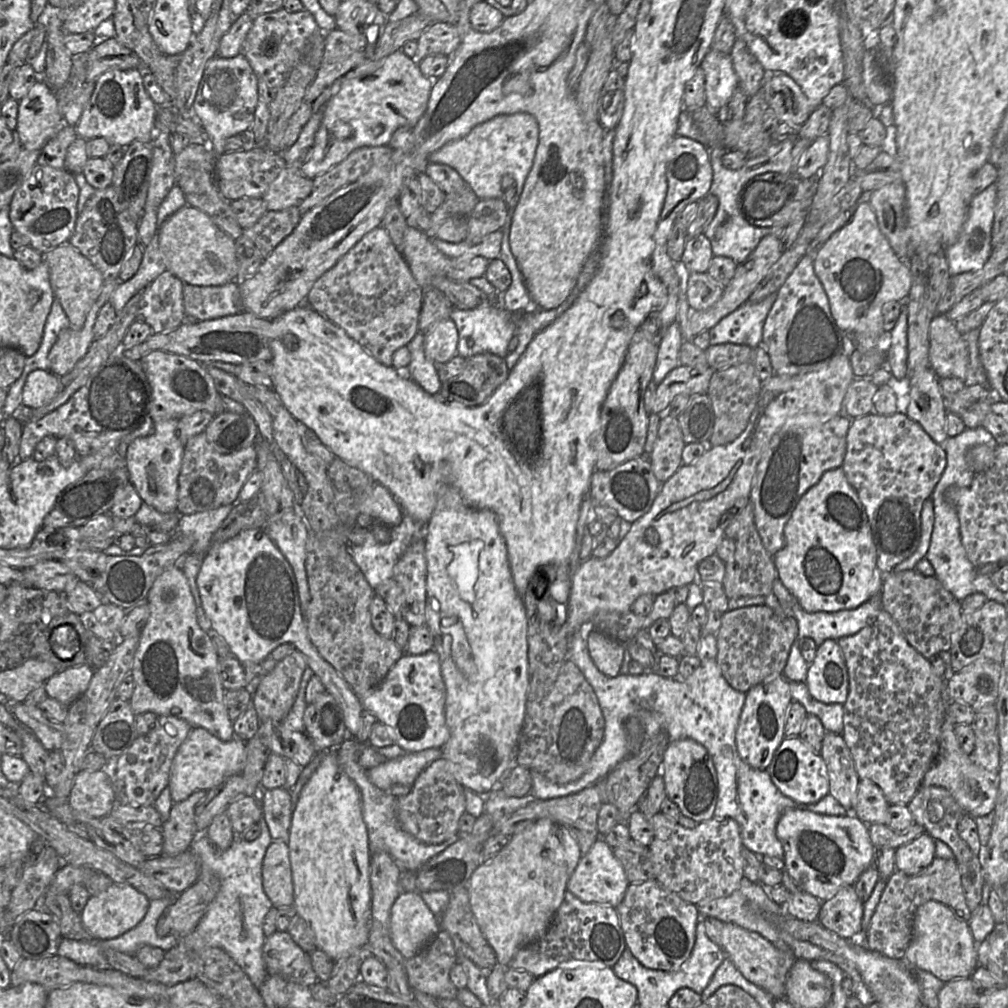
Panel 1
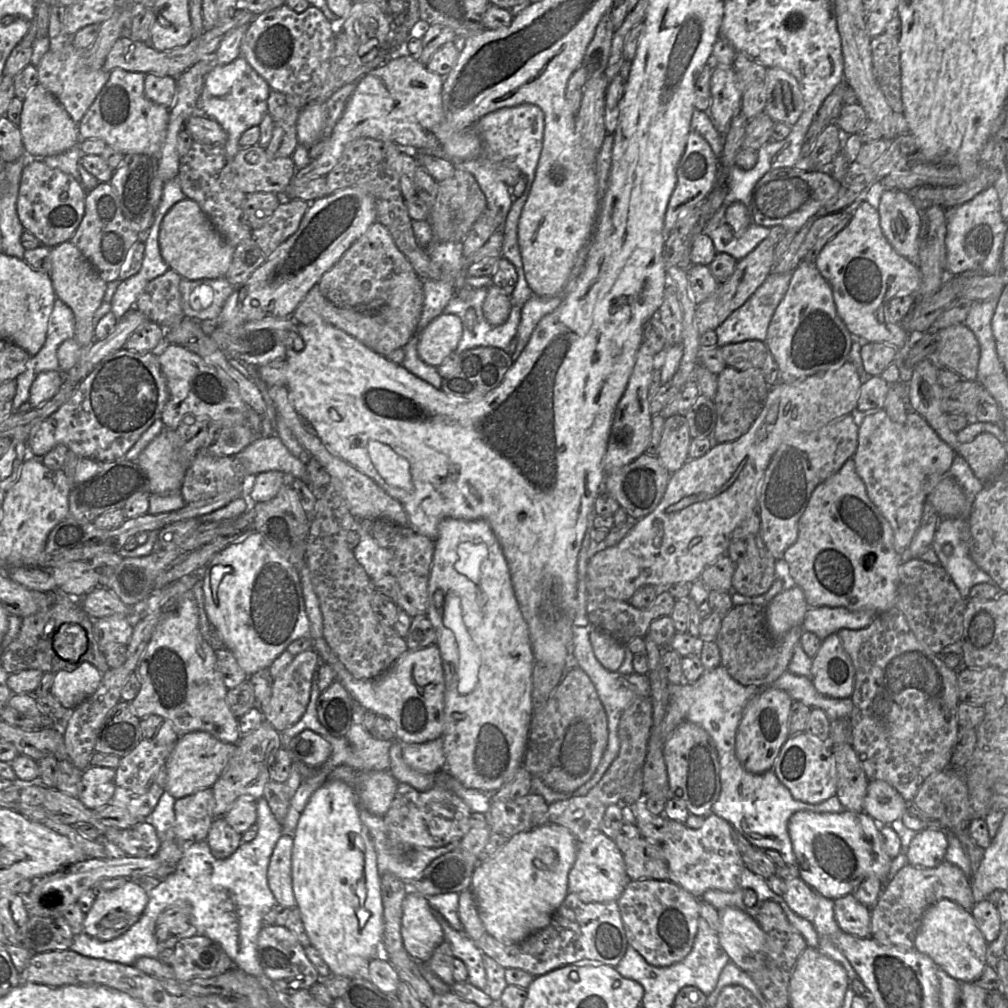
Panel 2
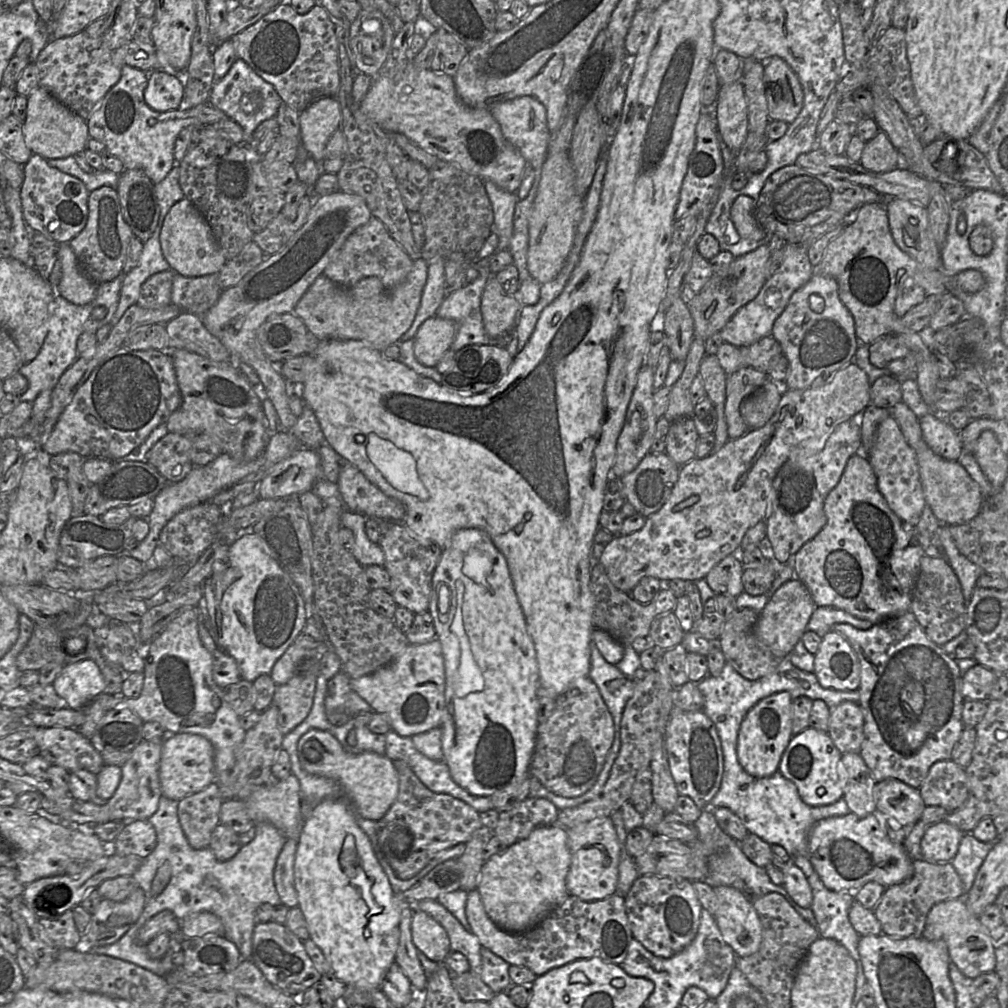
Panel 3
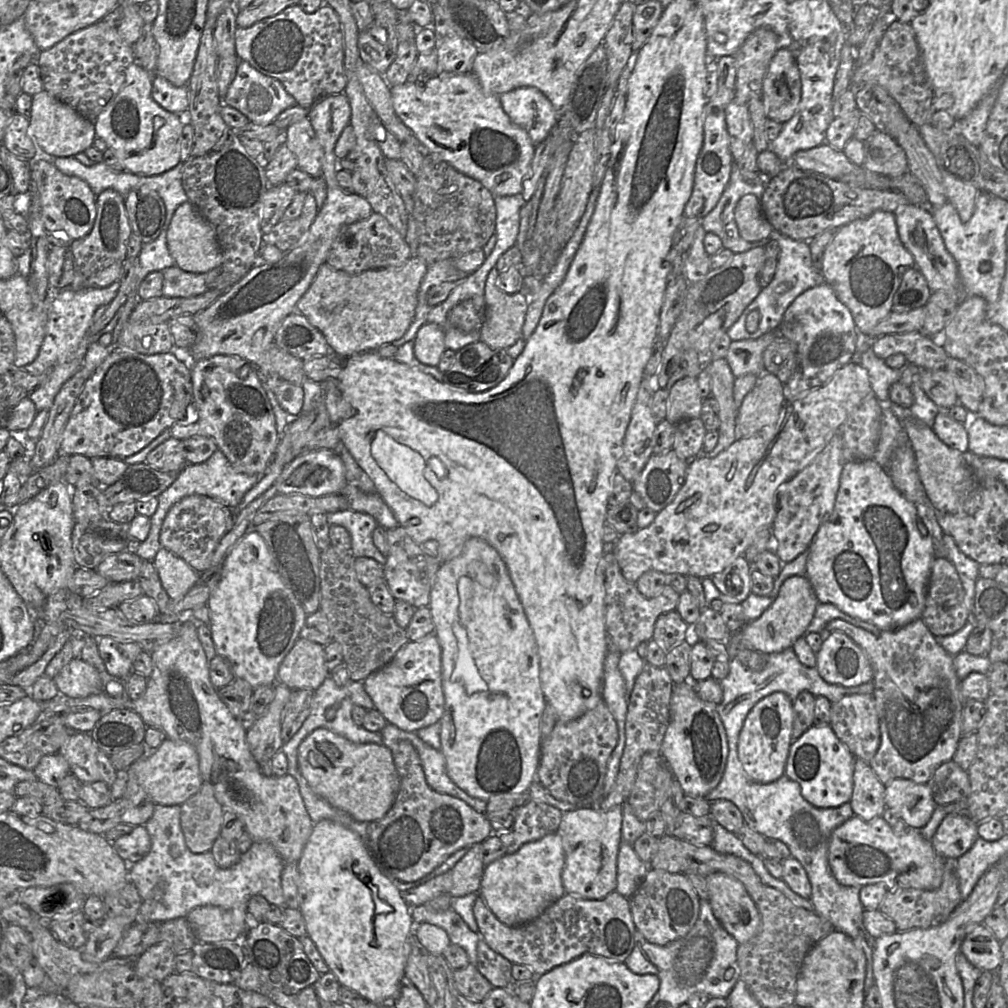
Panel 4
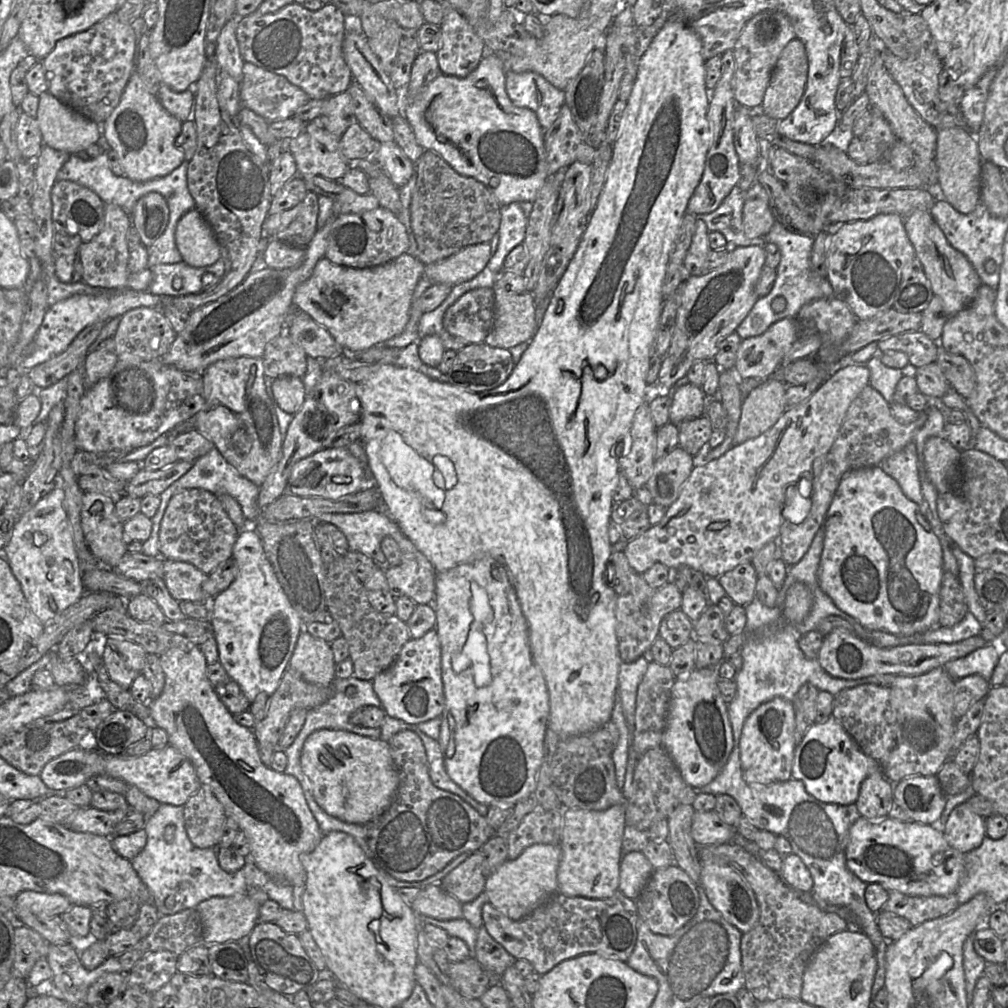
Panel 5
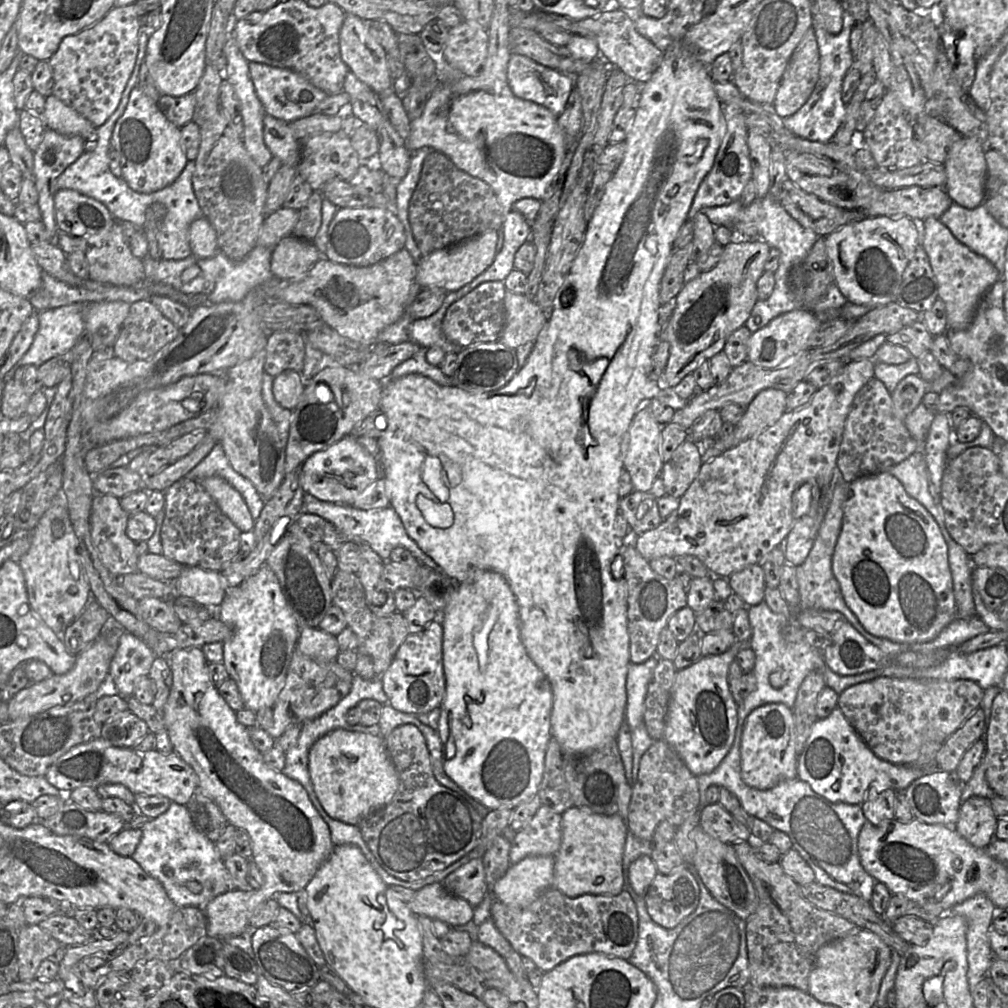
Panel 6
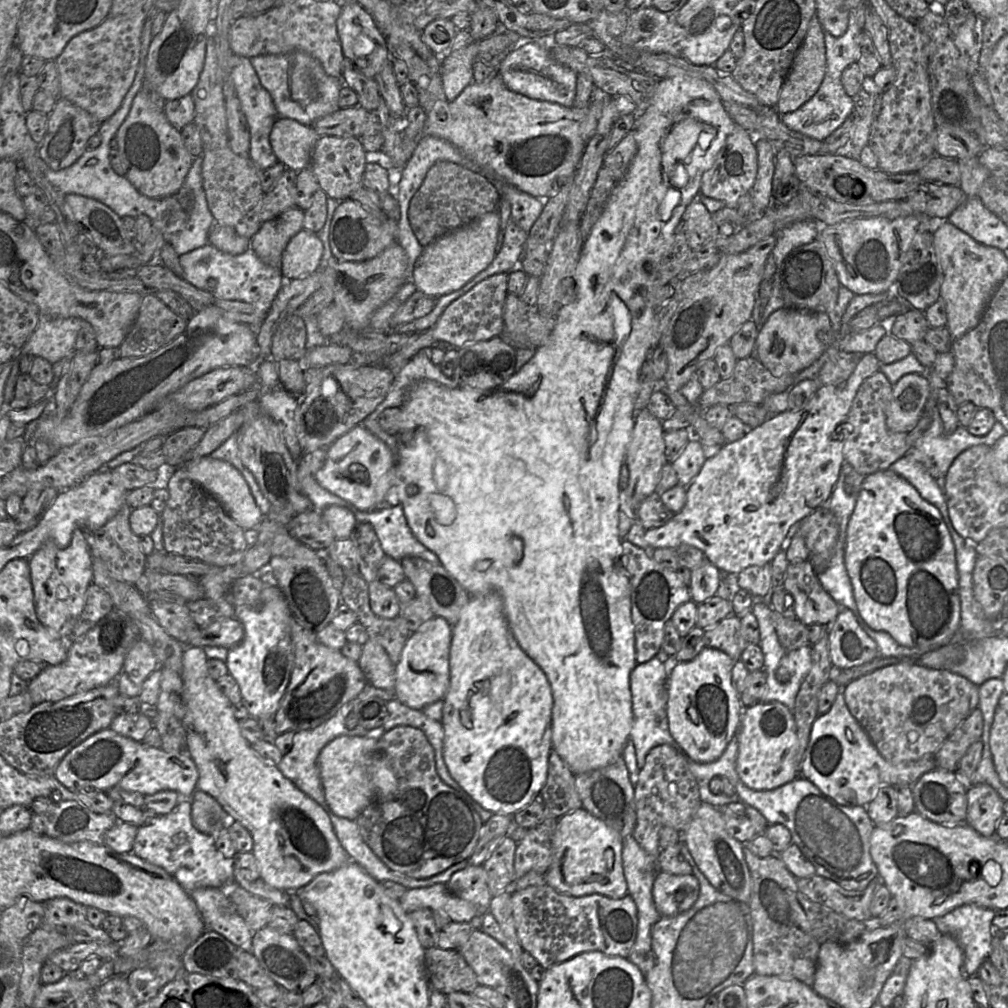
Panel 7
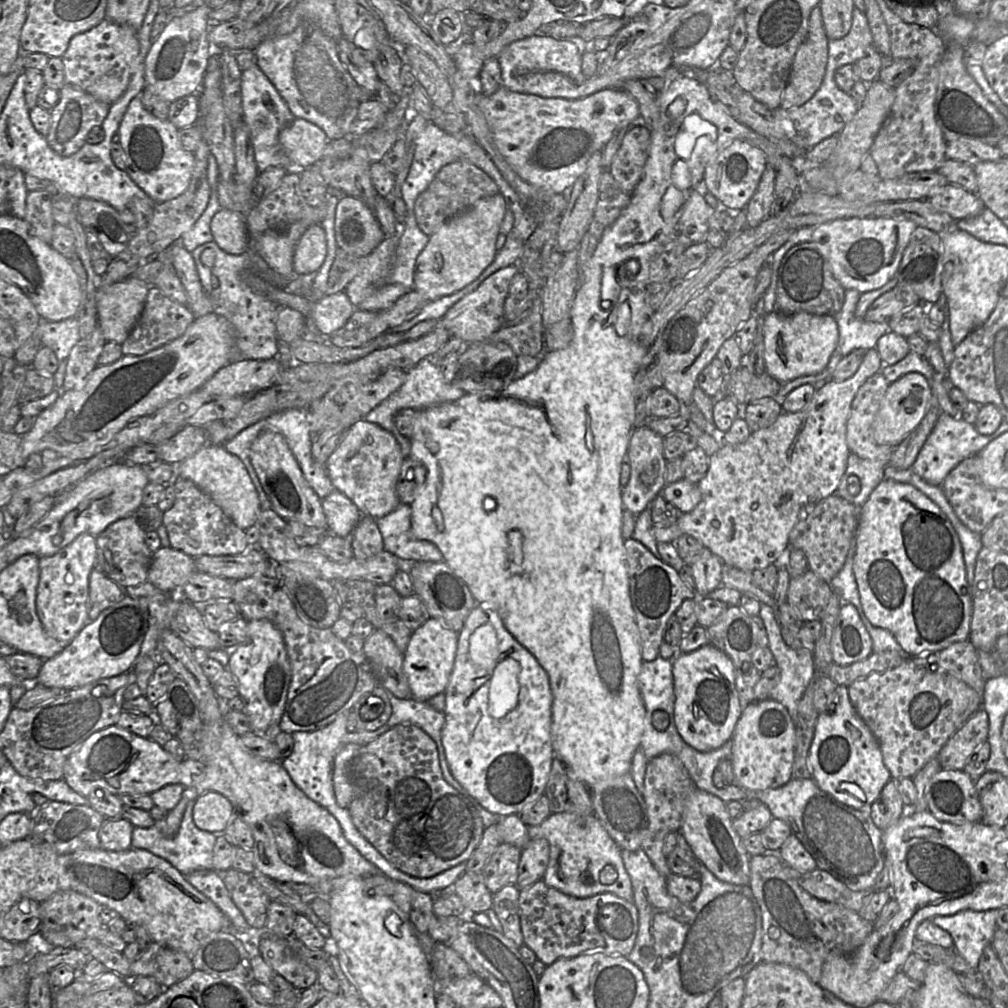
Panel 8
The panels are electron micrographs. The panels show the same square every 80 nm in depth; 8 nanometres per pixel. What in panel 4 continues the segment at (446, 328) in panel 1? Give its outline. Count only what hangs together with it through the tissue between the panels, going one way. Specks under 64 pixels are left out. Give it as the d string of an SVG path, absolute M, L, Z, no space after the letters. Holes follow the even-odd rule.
M426 322L418 330L413 342L417 360L424 365L437 367L446 350L443 329L435 323Z

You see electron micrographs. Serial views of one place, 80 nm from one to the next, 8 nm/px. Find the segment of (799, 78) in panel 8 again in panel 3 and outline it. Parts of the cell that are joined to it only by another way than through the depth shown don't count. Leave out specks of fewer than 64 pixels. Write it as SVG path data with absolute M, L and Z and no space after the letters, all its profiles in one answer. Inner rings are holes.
M772 57L764 63L764 89L770 121L791 124L803 107L804 94L799 79L788 63Z

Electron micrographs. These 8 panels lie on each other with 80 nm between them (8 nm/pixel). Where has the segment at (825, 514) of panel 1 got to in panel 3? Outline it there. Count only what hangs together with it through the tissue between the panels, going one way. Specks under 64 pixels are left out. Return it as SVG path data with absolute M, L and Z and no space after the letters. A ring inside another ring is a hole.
M857 453L848 459L838 484L829 492L824 501L824 512L827 517L825 526L800 548L790 561L794 569L794 577L807 587L816 607L838 608L873 624L908 612L911 605L912 592L920 571L920 559L924 556L924 550L916 540L915 528L907 527L888 506L877 487L877 477L874 470L863 453Z

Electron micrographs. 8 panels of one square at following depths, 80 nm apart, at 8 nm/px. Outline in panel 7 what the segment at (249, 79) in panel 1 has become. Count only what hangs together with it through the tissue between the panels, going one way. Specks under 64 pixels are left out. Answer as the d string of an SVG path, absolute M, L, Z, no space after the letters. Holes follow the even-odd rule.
M304 51L288 54L259 55L250 58L261 85L269 92L280 117L294 119L301 124L313 123L340 109L339 93L342 78L328 75L320 62Z

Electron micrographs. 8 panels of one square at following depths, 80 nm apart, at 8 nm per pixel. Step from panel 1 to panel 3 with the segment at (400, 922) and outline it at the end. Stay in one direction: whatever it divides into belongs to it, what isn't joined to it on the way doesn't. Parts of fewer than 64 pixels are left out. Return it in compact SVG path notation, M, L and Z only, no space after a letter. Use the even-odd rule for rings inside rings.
M413 911L411 934L420 952L431 961L444 963L451 949L447 932L440 923L424 911Z

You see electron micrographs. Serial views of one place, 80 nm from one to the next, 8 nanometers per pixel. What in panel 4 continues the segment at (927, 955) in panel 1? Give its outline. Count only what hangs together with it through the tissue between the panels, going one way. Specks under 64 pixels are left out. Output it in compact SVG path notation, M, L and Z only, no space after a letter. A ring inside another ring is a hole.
M983 924L966 935L960 952L981 971L996 972L1002 960L1000 941Z

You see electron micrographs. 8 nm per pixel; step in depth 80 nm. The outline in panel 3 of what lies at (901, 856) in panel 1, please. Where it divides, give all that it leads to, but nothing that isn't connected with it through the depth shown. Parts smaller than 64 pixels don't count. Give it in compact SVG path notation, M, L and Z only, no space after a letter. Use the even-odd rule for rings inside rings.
M946 821L926 829L920 844L922 859L933 863L949 863L955 857L964 833Z

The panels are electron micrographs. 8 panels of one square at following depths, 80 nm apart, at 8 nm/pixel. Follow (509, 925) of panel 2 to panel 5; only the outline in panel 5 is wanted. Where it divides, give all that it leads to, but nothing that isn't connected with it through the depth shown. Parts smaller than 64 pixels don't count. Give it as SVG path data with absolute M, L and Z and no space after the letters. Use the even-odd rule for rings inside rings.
M534 844L516 859L506 860L487 876L484 893L488 902L512 920L520 920L558 893L557 870L561 849L557 844Z

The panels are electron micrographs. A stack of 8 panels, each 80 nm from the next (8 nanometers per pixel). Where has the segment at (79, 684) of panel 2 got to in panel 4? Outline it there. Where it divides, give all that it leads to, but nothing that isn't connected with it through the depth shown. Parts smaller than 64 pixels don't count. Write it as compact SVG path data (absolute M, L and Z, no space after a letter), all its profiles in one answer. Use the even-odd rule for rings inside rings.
M81 658L70 660L53 680L59 692L71 698L102 692L99 673Z

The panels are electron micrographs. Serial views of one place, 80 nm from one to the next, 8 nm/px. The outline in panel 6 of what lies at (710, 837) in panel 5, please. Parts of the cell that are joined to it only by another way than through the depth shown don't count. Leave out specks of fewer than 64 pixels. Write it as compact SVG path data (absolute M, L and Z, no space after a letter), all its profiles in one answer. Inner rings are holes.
M719 803L703 807L699 814L701 828L723 843L747 842L752 835L749 827L737 822Z

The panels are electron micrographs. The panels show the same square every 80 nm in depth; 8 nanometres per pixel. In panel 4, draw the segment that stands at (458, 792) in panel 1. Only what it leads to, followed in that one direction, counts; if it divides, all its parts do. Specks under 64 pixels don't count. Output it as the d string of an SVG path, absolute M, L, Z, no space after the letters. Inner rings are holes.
M401 740L395 745L395 747L391 747L390 750L392 752L395 768L400 777L400 788L390 810L381 819L376 820L374 822L370 822L368 824L368 851L370 853L371 859L373 860L373 862L379 870L387 870L390 874L392 874L396 879L398 879L401 882L414 882L431 873L435 868L437 868L443 862L445 862L457 850L462 848L469 848L470 846L477 843L482 843L489 836L491 836L493 830L487 815L477 812L471 806L469 806L467 803L465 803L459 798L453 797L445 793L439 793L434 791L427 784L419 754L410 741Z

